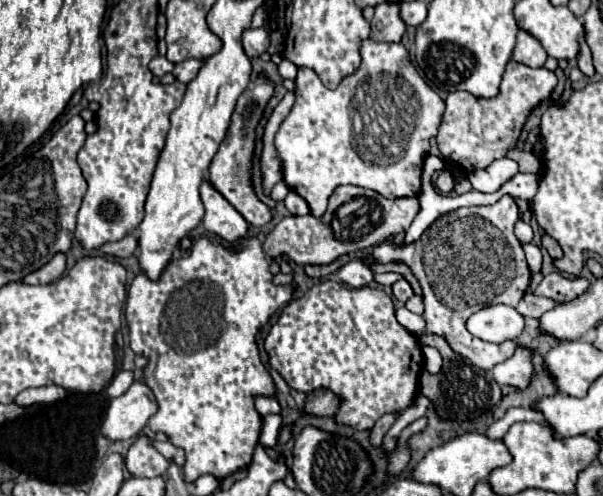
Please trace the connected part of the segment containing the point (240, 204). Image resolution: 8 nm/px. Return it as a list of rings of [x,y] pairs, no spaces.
[[[261,82],[261,84],[251,84],[241,96],[239,102],[235,106],[233,118],[231,118],[231,128],[227,132],[227,138],[223,140],[223,144],[219,146],[211,166],[209,166],[209,180],[211,184],[243,214],[243,218],[261,228],[271,220],[271,210],[257,200],[253,188],[251,188],[251,156],[253,156],[253,148],[255,148],[255,126],[263,116],[265,104],[273,94],[273,86],[269,82]]]

